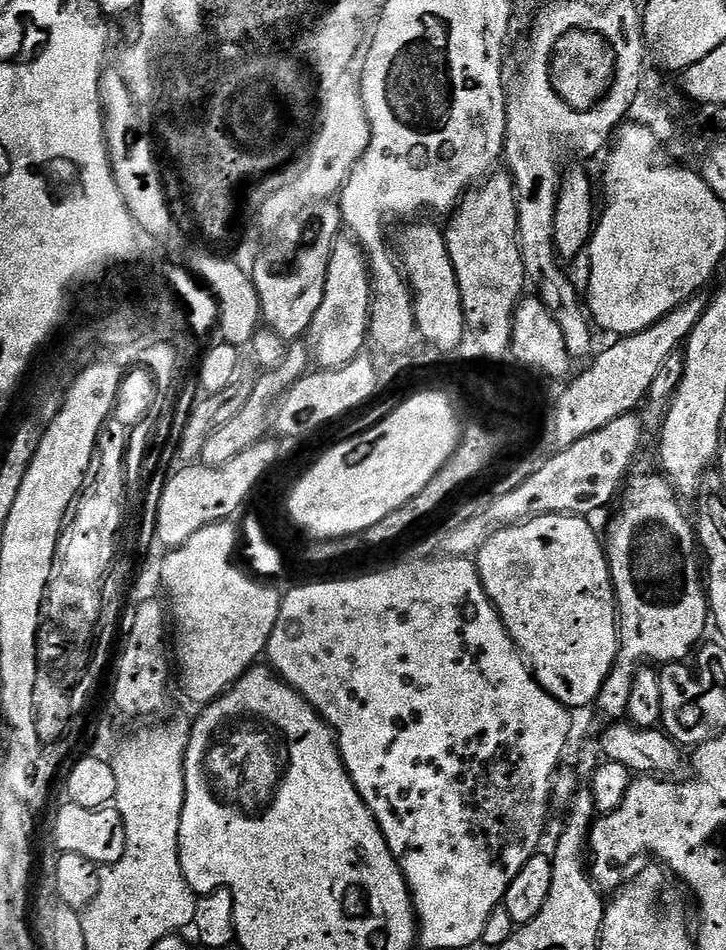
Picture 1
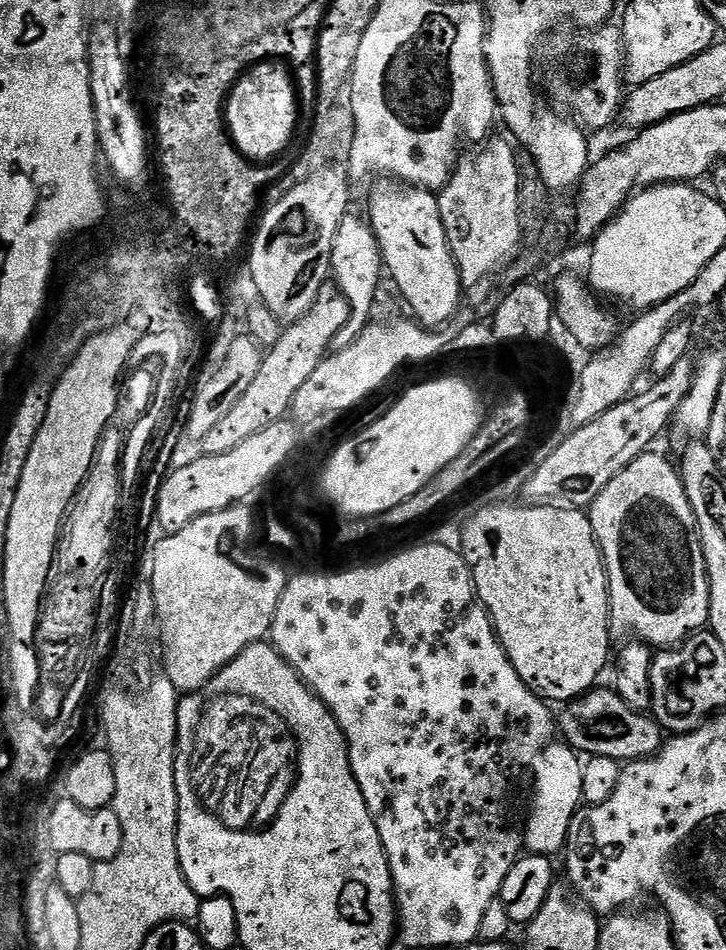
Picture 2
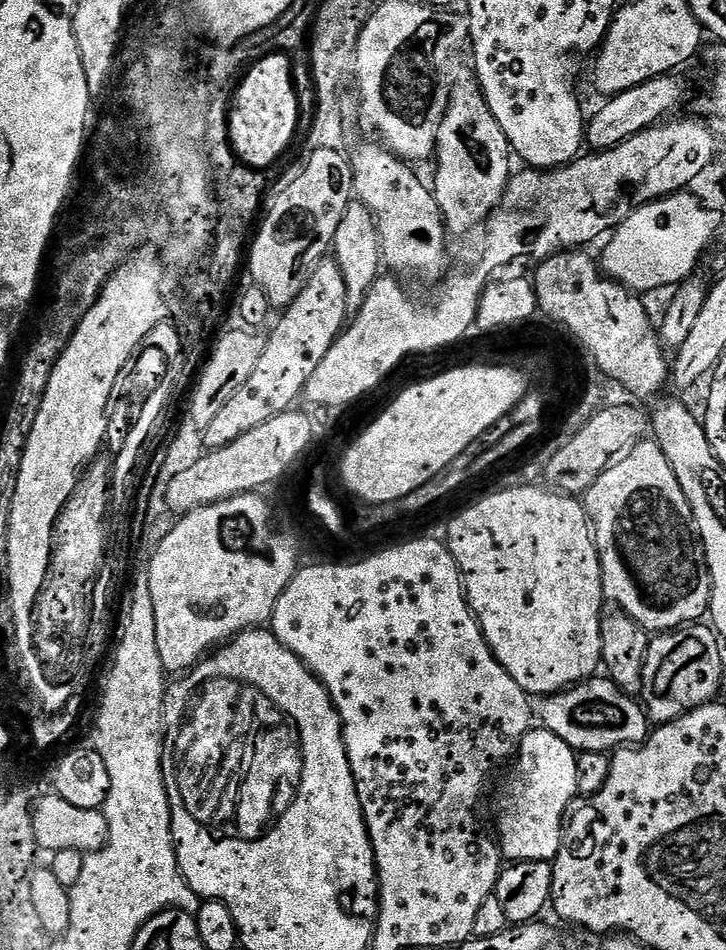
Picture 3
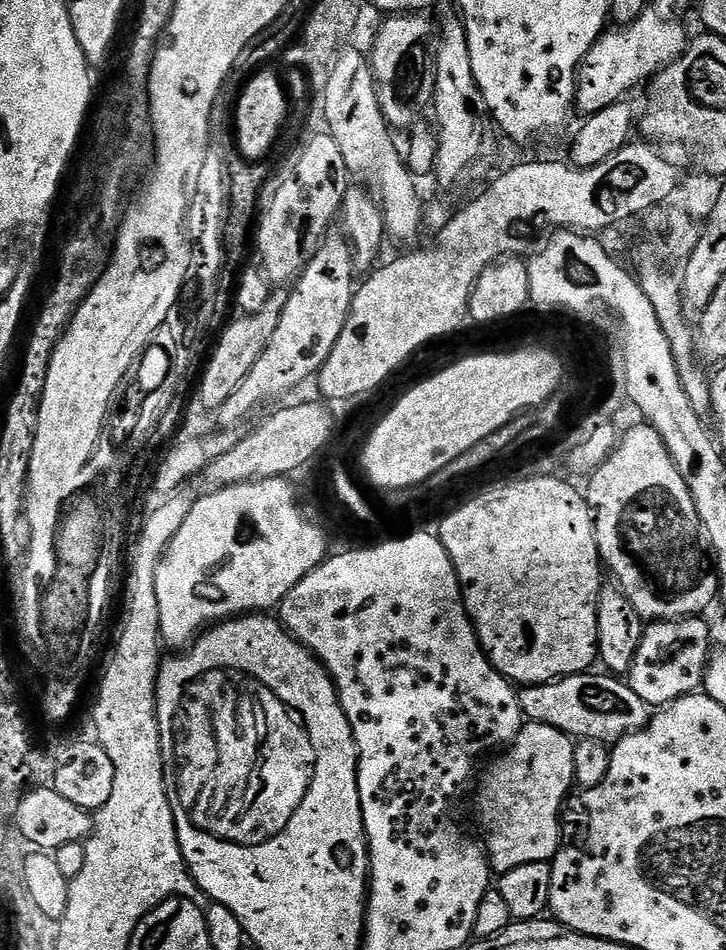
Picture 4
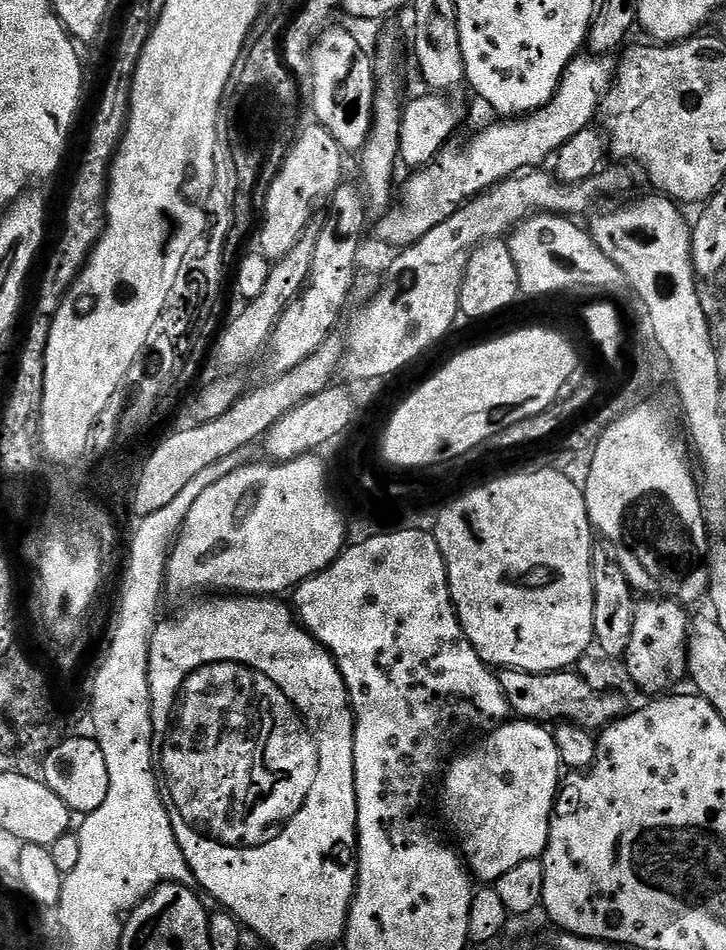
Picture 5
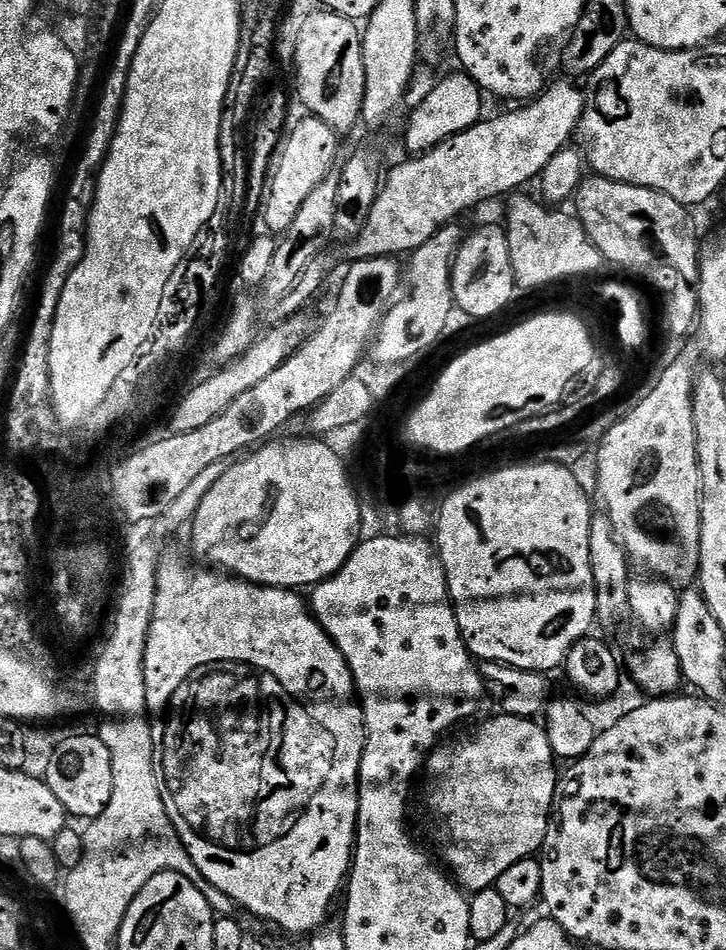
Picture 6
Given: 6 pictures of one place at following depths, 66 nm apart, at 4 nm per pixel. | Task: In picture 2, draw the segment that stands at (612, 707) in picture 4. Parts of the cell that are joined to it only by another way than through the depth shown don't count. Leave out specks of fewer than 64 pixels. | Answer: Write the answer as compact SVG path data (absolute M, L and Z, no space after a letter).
M603 686L597 687L580 699L571 701L565 708L568 709L561 716L559 713L558 728L562 736L564 732L563 739L577 753L627 762L654 756L662 747L662 729L655 719L643 712L630 710L630 706L626 706L626 702L622 702L622 698L614 690L608 689L607 692Z

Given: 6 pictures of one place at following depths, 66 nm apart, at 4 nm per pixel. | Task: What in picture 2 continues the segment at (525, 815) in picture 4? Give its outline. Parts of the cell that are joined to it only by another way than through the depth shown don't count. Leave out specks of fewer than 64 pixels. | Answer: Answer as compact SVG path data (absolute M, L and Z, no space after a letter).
M553 742L540 753L535 772L536 789L532 792L532 809L528 812L528 825L523 825L522 828L522 840L529 853L552 858L559 848L561 851L567 845L570 822L584 799L584 766L575 748L564 742Z

